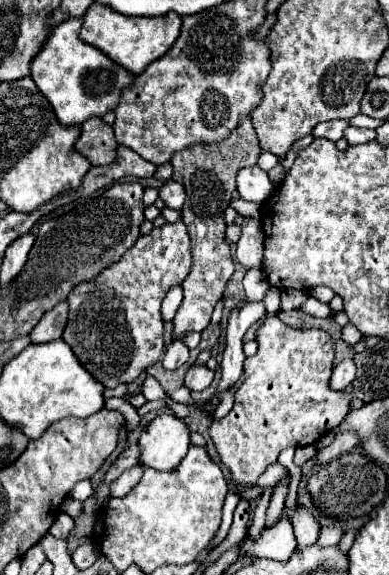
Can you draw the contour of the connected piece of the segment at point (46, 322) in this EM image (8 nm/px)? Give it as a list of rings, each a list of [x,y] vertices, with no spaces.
[[[62,301],[54,309],[46,311],[46,315],[42,315],[38,325],[32,329],[30,333],[32,343],[46,343],[60,339],[66,327],[66,319],[68,319],[68,301]]]

